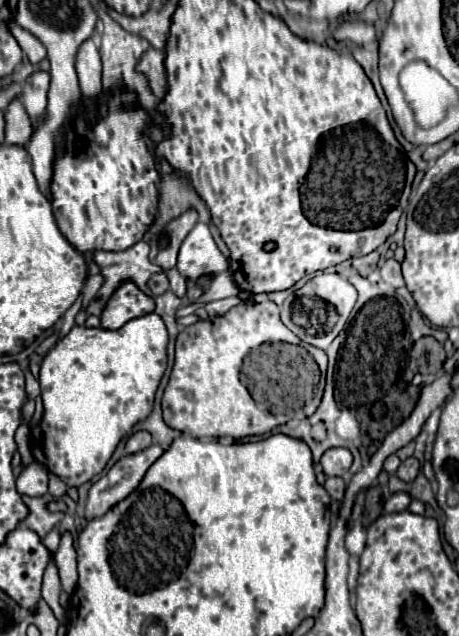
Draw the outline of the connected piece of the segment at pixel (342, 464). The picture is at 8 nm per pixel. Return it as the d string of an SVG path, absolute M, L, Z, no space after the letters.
M332 447L320 459L324 475L342 477L352 465L352 453L346 447Z

